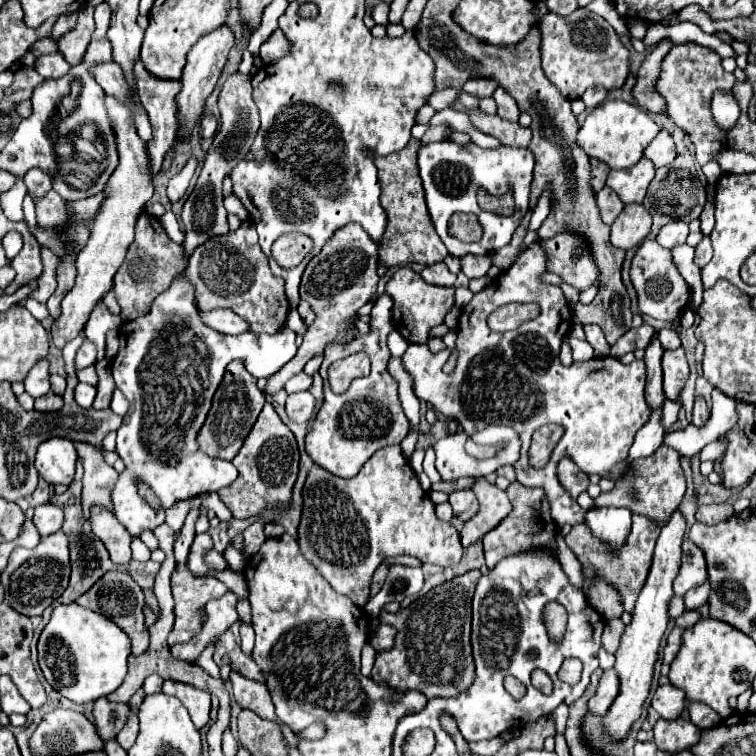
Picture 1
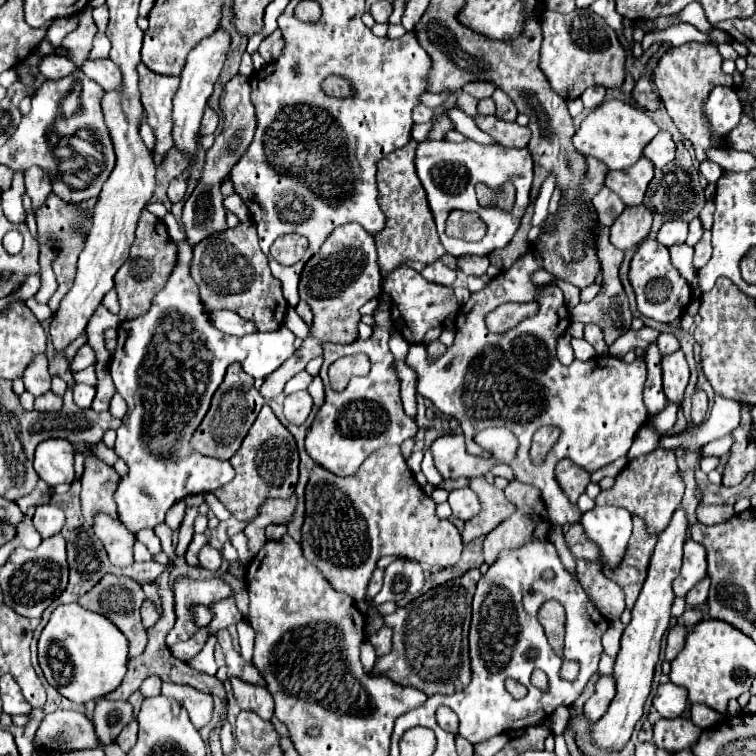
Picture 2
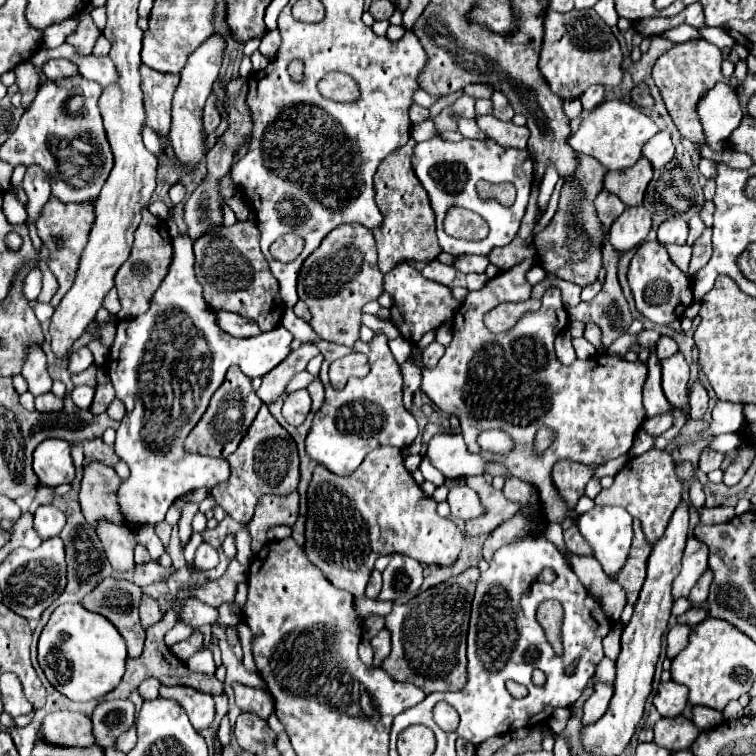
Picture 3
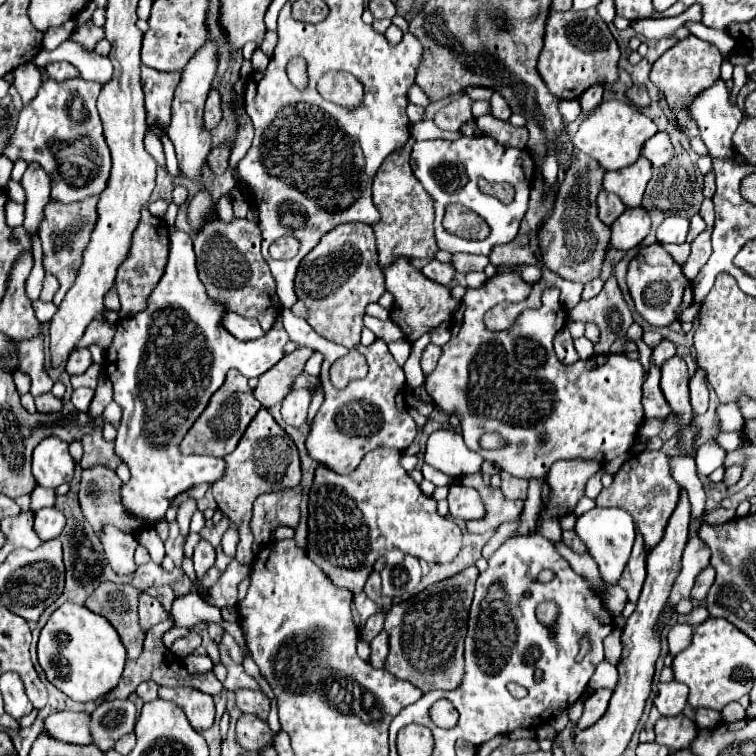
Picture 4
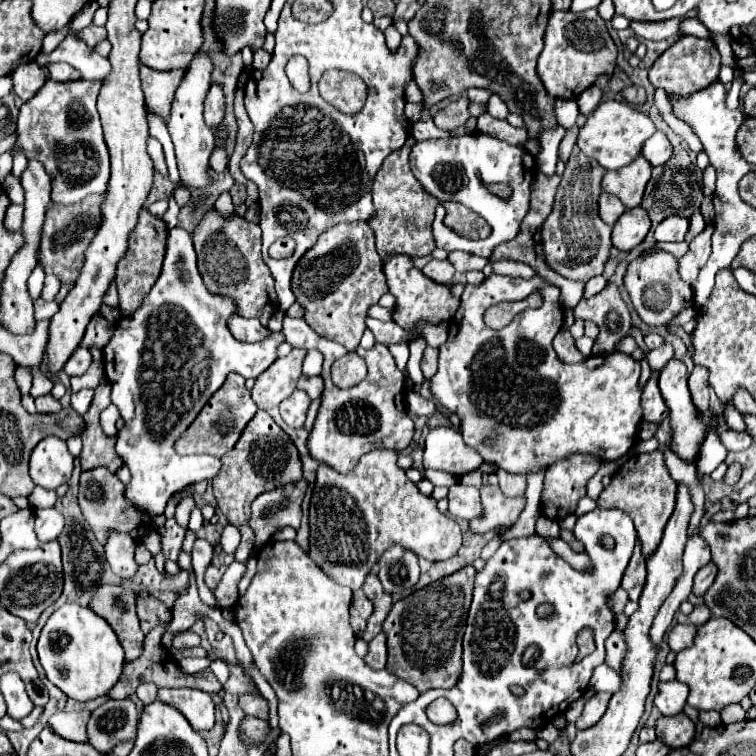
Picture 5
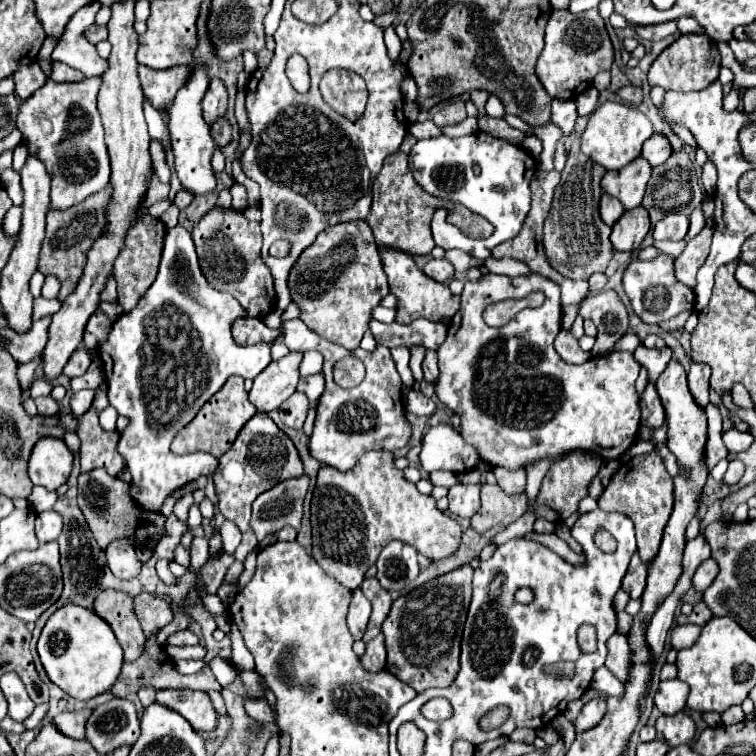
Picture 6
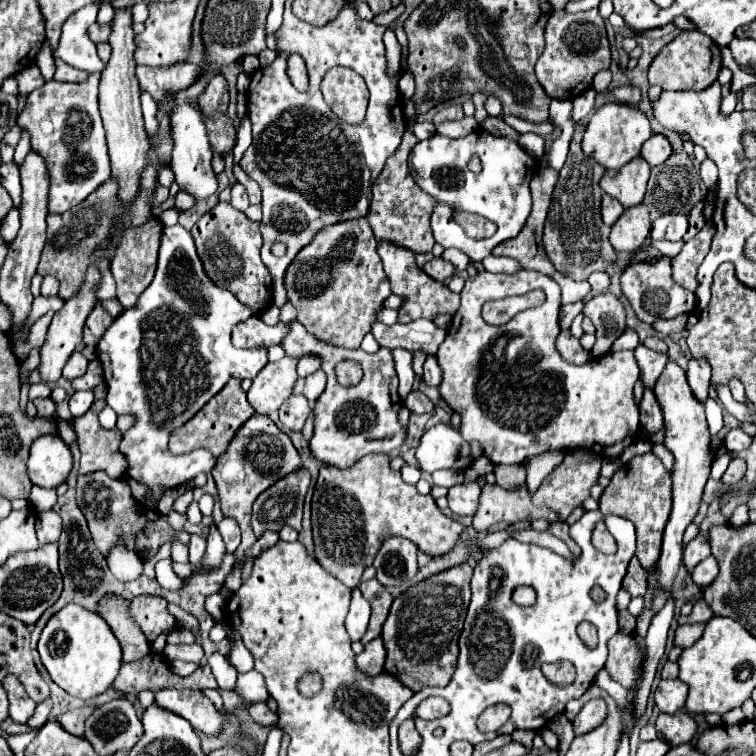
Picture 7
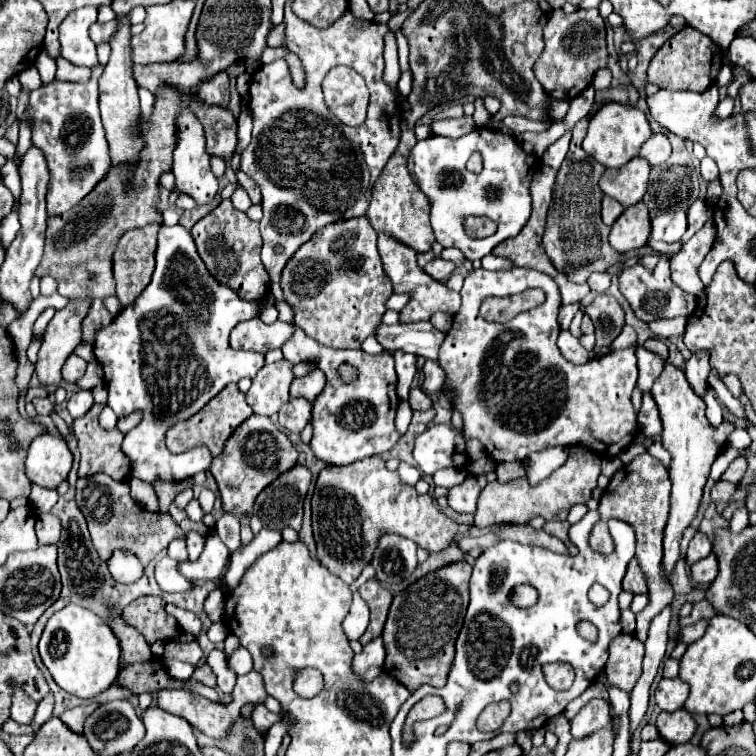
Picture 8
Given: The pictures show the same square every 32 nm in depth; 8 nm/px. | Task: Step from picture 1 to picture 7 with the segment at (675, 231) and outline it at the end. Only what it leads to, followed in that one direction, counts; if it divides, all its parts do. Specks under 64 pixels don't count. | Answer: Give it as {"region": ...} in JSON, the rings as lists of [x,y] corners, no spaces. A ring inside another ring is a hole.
{"region":[[[670,212],[670,214],[664,214],[664,216],[654,220],[650,236],[652,236],[652,240],[670,240],[670,242],[674,242],[674,240],[682,240],[686,230],[688,230],[686,216]]]}

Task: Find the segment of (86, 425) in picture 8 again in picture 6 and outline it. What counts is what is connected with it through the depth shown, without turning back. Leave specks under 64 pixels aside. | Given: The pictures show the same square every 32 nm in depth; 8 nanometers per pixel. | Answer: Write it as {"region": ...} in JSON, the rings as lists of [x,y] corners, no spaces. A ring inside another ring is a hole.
{"region":[[[106,388],[96,392],[96,398],[86,414],[78,418],[76,434],[80,438],[80,472],[92,472],[96,468],[104,468],[110,476],[118,476],[126,462],[118,454],[116,446],[120,440],[118,432],[106,432],[98,424],[98,412],[108,406]]]}

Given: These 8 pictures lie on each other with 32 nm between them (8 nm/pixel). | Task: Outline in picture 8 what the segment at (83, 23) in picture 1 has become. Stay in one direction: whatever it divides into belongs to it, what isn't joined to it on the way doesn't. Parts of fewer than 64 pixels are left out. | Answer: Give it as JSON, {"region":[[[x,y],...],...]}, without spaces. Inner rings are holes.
{"region":[[[112,20],[112,22],[106,22],[106,24],[100,24],[96,22],[92,28],[90,28],[90,38],[94,40],[94,44],[100,44],[100,42],[110,42],[110,38],[114,36],[118,28],[118,22]]]}

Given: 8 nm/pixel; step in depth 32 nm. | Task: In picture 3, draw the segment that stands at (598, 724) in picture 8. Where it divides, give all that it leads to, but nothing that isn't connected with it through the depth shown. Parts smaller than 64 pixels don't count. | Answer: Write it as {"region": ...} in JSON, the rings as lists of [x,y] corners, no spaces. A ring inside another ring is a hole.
{"region":[[[600,684],[596,686],[596,692],[584,702],[584,716],[582,716],[582,726],[594,724],[596,720],[600,720],[608,708],[610,702],[610,686]]]}

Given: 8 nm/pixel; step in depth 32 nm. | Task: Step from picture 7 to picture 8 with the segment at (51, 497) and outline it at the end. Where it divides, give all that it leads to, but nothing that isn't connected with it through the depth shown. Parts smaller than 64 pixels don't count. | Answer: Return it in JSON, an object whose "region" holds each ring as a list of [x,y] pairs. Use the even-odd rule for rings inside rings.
{"region":[[[32,486],[32,492],[30,492],[30,502],[32,506],[36,508],[38,514],[46,514],[52,510],[52,506],[56,504],[58,500],[58,492],[56,490],[46,490],[42,486]]]}

